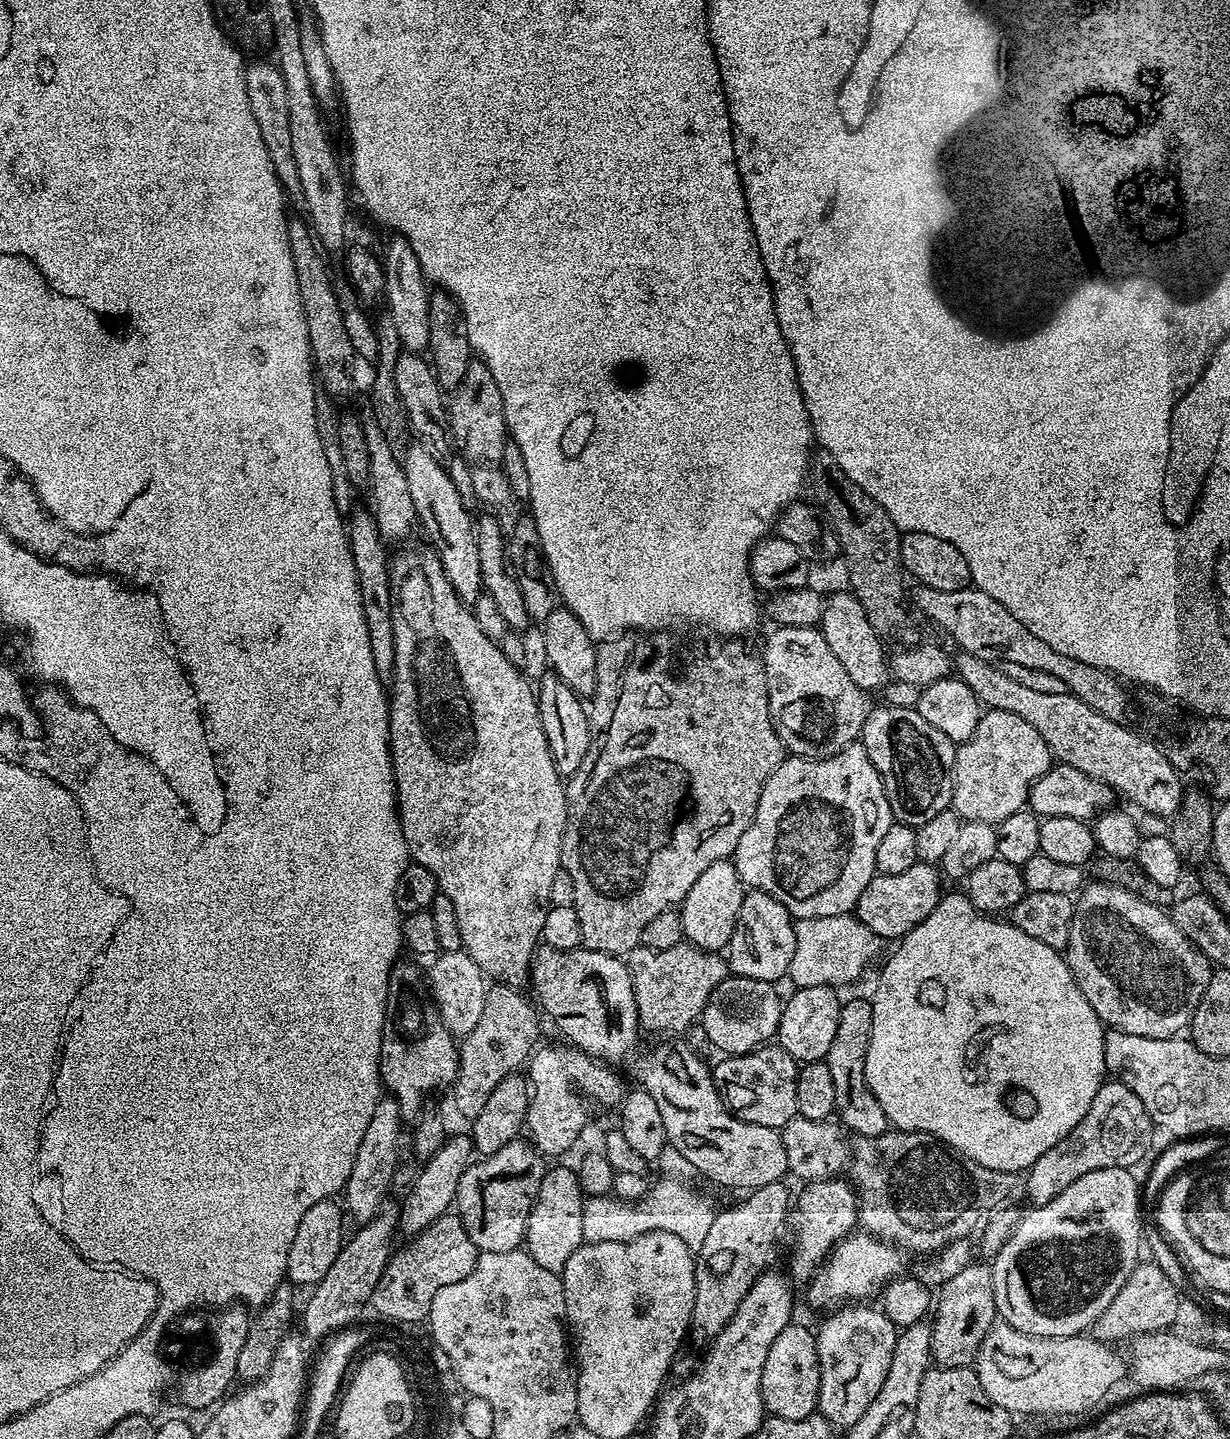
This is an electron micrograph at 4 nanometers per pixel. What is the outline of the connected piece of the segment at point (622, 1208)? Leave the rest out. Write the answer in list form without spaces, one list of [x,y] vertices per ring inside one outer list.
[[[660,1180],[657,1184],[655,1181],[640,1200],[620,1200],[614,1194],[587,1197],[582,1210],[582,1234],[587,1243],[597,1244],[598,1242],[630,1242],[642,1234],[669,1232],[678,1234],[678,1238],[682,1238],[682,1242],[686,1242],[688,1248],[699,1250],[706,1238],[706,1233],[710,1230],[710,1225],[714,1222],[717,1211],[717,1205],[712,1205],[712,1200],[706,1193],[691,1188],[686,1181]]]

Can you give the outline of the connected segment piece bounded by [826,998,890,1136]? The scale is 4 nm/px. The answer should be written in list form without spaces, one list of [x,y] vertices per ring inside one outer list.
[[[845,999],[840,1005],[838,1031],[834,1034],[834,1043],[830,1045],[826,1057],[830,1075],[834,1081],[835,1115],[838,1117],[839,1123],[849,1133],[856,1136],[877,1136],[889,1131],[890,1128],[878,1098],[874,1098],[874,1094],[866,1082],[866,1054],[870,1046],[870,1034],[873,1030],[874,1014],[872,1013],[871,999]]]

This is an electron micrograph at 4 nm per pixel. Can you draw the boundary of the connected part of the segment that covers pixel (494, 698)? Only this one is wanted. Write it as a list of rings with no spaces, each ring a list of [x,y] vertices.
[[[428,546],[407,548],[400,550],[405,552],[400,552],[397,556],[395,553],[391,557],[388,573],[388,581],[392,585],[392,629],[394,630],[394,670],[388,700],[388,742],[392,755],[390,772],[396,786],[396,807],[400,817],[400,829],[406,838],[409,857],[433,875],[438,892],[453,902],[463,951],[467,952],[476,965],[484,971],[485,977],[516,986],[521,983],[519,980],[523,976],[525,979],[529,975],[532,957],[535,956],[538,941],[541,939],[542,922],[546,922],[550,885],[554,883],[554,874],[562,871],[560,847],[569,814],[565,781],[554,766],[554,758],[546,742],[546,730],[542,730],[536,694],[528,677],[522,674],[521,669],[510,664],[499,643],[491,641],[482,634],[481,627],[475,621],[473,609],[460,600],[436,552]]]

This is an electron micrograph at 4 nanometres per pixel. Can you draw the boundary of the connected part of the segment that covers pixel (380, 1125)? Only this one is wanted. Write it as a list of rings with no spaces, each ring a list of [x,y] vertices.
[[[381,1095],[380,1101],[372,1108],[374,1114],[366,1125],[366,1134],[362,1134],[362,1146],[354,1154],[354,1170],[344,1183],[342,1204],[347,1215],[356,1219],[357,1225],[366,1223],[376,1216],[376,1211],[385,1203],[388,1187],[392,1184],[392,1175],[400,1164],[400,1103],[393,1096]]]

